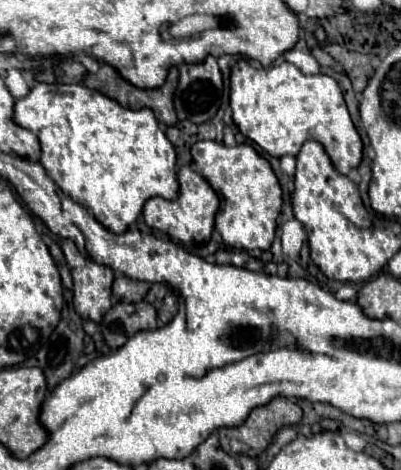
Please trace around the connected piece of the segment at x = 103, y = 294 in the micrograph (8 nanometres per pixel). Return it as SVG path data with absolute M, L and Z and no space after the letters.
M62 239L60 245L72 271L76 313L82 319L100 323L100 319L112 307L112 283L114 283L112 269L82 257L70 239Z

